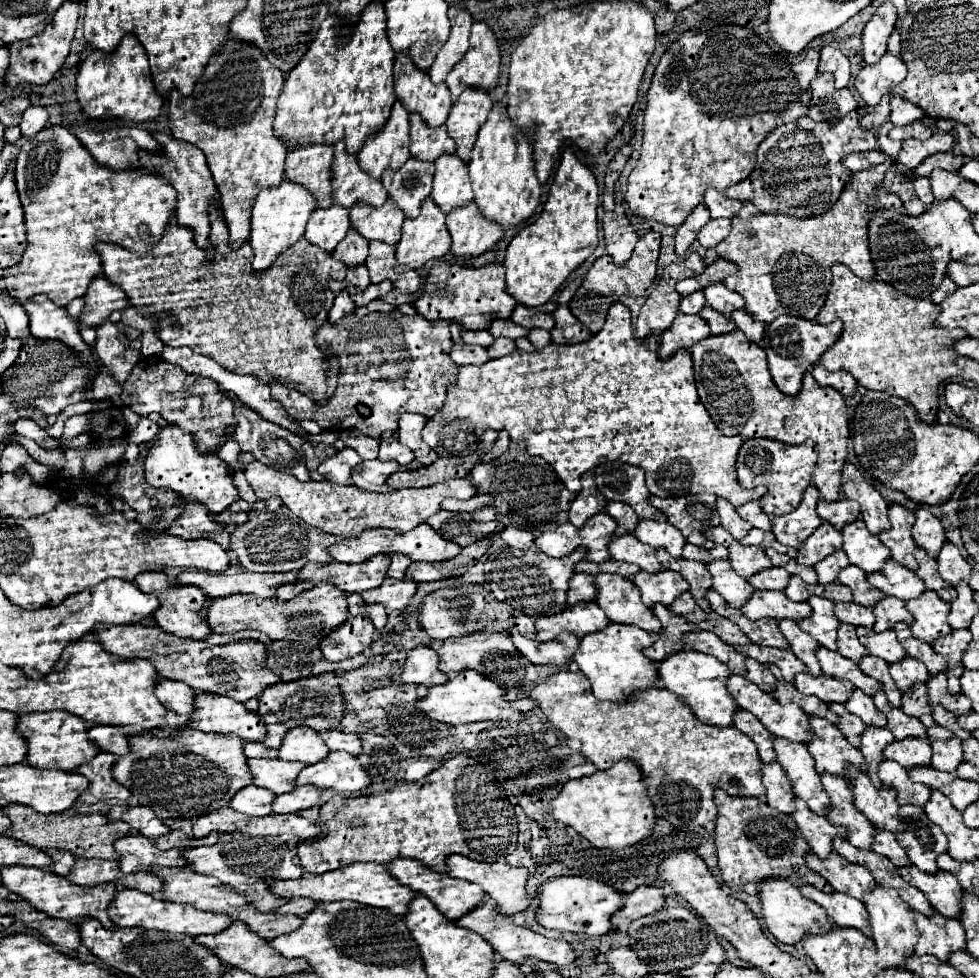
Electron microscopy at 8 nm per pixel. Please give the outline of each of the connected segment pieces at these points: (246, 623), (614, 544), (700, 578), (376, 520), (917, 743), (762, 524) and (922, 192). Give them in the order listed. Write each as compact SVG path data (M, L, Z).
M318 583L308 591L298 593L290 601L280 601L276 597L262 599L262 597L250 597L250 595L228 595L218 597L212 601L206 623L210 625L210 631L214 633L232 633L242 629L256 629L266 633L272 641L284 639L284 641L308 641L312 637L324 637L324 633L330 633L334 625L342 625L348 617L348 603L346 593L340 589L334 589L330 583Z
M626 533L622 537L614 537L608 545L608 551L610 551L612 559L636 563L640 569L644 569L648 573L656 573L662 569L656 555L654 555L654 549L650 545L640 543L632 533Z
M672 559L668 563L670 569L676 569L688 583L690 583L690 593L694 599L704 599L706 589L710 589L710 573L704 563L698 561L686 561L686 559Z
M256 459L244 467L244 475L258 499L280 497L282 503L296 517L300 517L308 525L320 527L322 531L338 535L342 539L356 537L364 529L378 529L378 527L388 527L394 531L410 531L416 525L424 523L426 517L434 515L440 509L442 499L446 499L446 497L468 499L468 497L476 495L474 483L470 479L446 479L446 481L430 485L430 487L406 487L406 489L396 489L390 493L372 493L372 491L358 489L356 485L340 485L340 483L334 483L328 479L298 481L296 477L282 473L274 467L268 467Z
M906 737L902 741L894 741L886 745L884 757L900 763L902 767L930 765L930 757L932 757L930 741L922 737Z
M750 501L750 503L746 503L746 505L740 505L740 507L736 507L736 511L738 511L738 515L740 515L742 519L746 519L752 527L758 527L758 529L762 529L762 531L770 531L770 517L760 509L758 501Z
M916 177L916 179L914 179L914 189L916 189L918 199L920 199L924 205L934 203L934 195L930 193L930 183L928 183L928 177Z

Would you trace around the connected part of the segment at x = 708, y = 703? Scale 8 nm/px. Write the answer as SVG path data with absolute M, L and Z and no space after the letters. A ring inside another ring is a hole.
M678 651L658 661L656 665L658 665L656 685L680 697L692 709L698 721L718 727L732 725L732 713L734 709L738 709L738 705L726 691L726 677L730 675L730 669L722 661L710 655L702 655L700 651Z

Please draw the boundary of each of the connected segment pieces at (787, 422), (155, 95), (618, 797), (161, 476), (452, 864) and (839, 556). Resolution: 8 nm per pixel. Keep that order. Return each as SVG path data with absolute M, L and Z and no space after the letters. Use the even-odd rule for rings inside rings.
M738 329L726 335L710 335L690 347L692 359L694 359L694 379L696 379L696 389L698 397L708 409L712 421L724 435L740 435L744 439L748 437L766 437L766 439L776 439L782 443L802 443L806 439L816 441L818 450L818 465L814 467L814 485L820 489L822 497L826 501L836 501L840 495L840 471L842 465L846 463L848 455L848 413L846 413L846 403L844 397L830 387L820 387L810 373L804 375L802 379L802 389L798 395L784 395L778 391L774 385L768 365L766 365L766 353L762 347L756 343L748 341Z
M130 33L124 35L120 45L112 53L98 49L90 51L90 55L80 63L78 79L80 81L76 83L76 95L88 121L118 118L140 123L158 117L158 113L162 111L164 101L152 83L146 51Z
M618 761L606 771L596 771L590 777L572 779L562 785L560 793L548 801L550 815L576 829L598 849L626 849L652 833L654 805L646 797L646 785L642 785L642 773L632 761Z
M168 423L158 429L158 439L148 451L144 467L146 467L146 481L152 487L172 489L188 499L196 499L202 505L206 505L206 509L212 513L226 511L228 505L238 499L238 491L232 485L230 477L232 469L222 459L218 459L216 453L200 453L192 433L184 431L178 425Z
M450 855L446 859L446 867L448 867L448 875L450 877L458 877L464 881L472 881L476 885L480 885L488 897L492 897L496 901L496 909L502 915L514 915L524 911L530 905L528 893L526 893L526 879L528 879L528 871L524 867L510 867L506 861L502 863L480 863L480 861L472 861L468 857L462 855Z
M842 549L830 553L828 557L824 557L822 561L818 561L814 565L814 569L818 573L818 583L834 583L838 577L838 571L846 565L848 565L848 561L846 561L846 553Z

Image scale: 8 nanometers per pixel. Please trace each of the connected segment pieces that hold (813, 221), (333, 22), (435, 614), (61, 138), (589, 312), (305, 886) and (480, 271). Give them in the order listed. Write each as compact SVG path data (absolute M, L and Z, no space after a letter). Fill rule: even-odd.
M888 159L876 167L852 173L838 201L816 217L798 219L782 213L760 213L750 201L742 205L740 213L732 219L730 235L716 245L716 253L738 265L738 271L726 277L724 285L744 297L744 309L750 315L762 323L770 323L784 313L814 319L826 299L832 281L830 267L834 263L846 263L862 279L874 277L866 241L870 213L878 207L904 211L898 195L878 187L890 165L892 161Z
M372 1L366 5L362 15L354 25L342 23L338 15L330 15L322 21L316 37L310 41L308 51L296 63L296 67L286 73L282 93L278 95L276 103L276 119L274 119L274 133L286 141L286 147L292 149L296 145L308 143L336 143L346 137L346 151L356 155L362 149L362 141L366 141L366 133L374 133L386 123L390 109L396 101L394 81L392 81L392 63L394 63L394 49L390 49L386 37L386 15L384 3ZM340 39L346 39L346 45L338 45Z
M472 583L428 593L418 607L418 623L436 641L464 637L476 631L484 631L484 633L518 631L524 637L534 635L534 617L528 617L522 611L514 611L508 603L496 601L484 585L472 585Z
M62 125L44 127L34 139L20 137L14 145L20 149L14 173L16 189L24 207L28 243L20 261L4 269L2 281L8 289L8 295L20 301L36 293L46 293L52 303L68 305L72 299L82 297L86 293L88 283L102 271L100 257L94 251L94 245L98 241L118 243L126 249L146 253L158 243L164 225L172 219L176 193L166 177L162 177L160 173L150 173L144 167L112 171L110 167L98 163L86 151L86 147L72 135L72 131Z
M650 231L650 233L642 235L638 239L634 251L632 251L632 257L626 261L626 265L616 265L608 255L602 255L594 261L594 265L586 273L586 279L582 281L576 295L568 303L574 317L578 317L592 333L598 333L602 329L608 307L612 303L616 303L622 295L638 297L650 289L652 281L656 279L656 261L658 261L658 251L660 251L660 237L662 235L658 231Z
M352 863L352 865L346 865L342 869L334 869L334 871L328 871L328 873L322 873L322 875L308 875L308 877L300 877L300 879L294 879L294 881L278 879L270 885L270 891L274 895L284 897L284 899L290 899L290 897L308 897L308 899L314 899L314 901L348 899L348 901L356 901L356 903L362 903L362 905L386 909L394 915L404 915L408 901L412 901L414 895L416 895L412 889L400 885L388 873L386 865L380 865L380 863Z
M436 263L426 277L426 289L422 297L414 303L422 317L458 321L466 329L488 329L490 321L494 319L510 319L514 305L516 301L506 291L504 267L500 263L488 263L484 267Z

